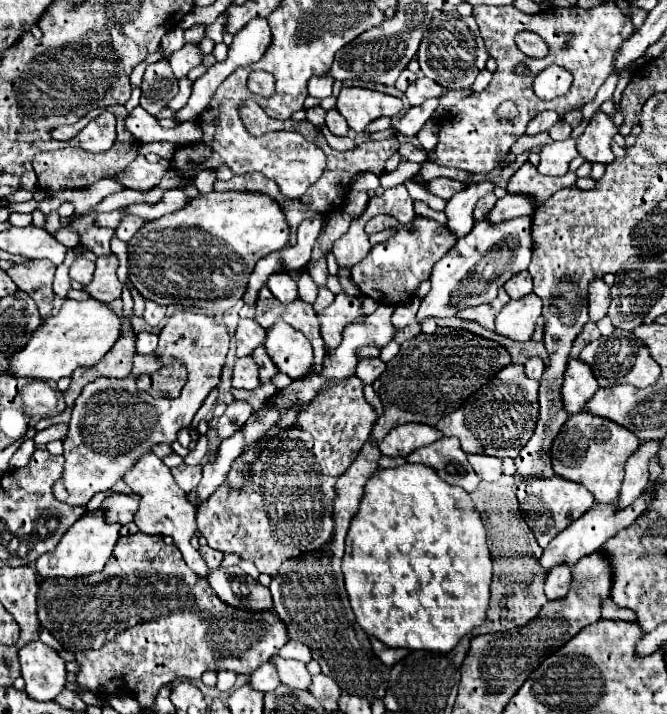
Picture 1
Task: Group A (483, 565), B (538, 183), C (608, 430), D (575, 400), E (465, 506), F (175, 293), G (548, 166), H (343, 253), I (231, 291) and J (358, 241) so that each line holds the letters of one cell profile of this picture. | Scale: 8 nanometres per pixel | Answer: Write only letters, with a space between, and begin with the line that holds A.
A E
B
C
D
F I
G
H J

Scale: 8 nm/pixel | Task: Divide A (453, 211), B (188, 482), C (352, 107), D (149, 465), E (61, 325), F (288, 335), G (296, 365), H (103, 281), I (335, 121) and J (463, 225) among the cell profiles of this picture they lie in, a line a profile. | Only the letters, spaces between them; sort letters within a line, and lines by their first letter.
A J
B
C
D
E
F G
H
I

